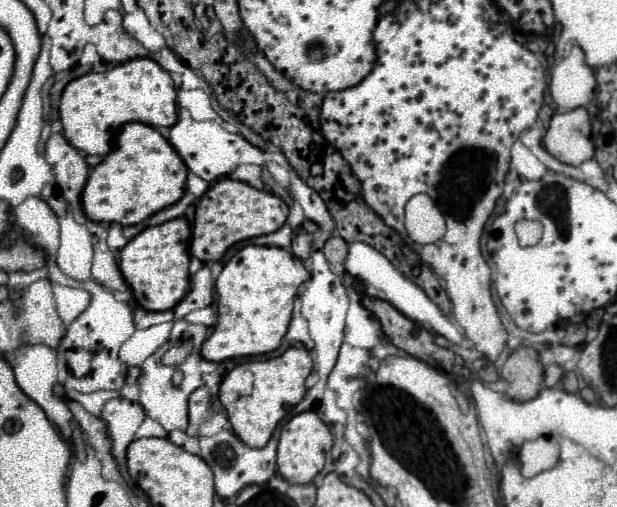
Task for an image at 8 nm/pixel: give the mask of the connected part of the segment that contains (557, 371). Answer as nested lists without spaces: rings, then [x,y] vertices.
[[[549,364],[549,366],[545,368],[545,382],[543,382],[543,386],[547,386],[547,388],[559,386],[563,374],[565,374],[565,370],[563,370],[559,364]]]

